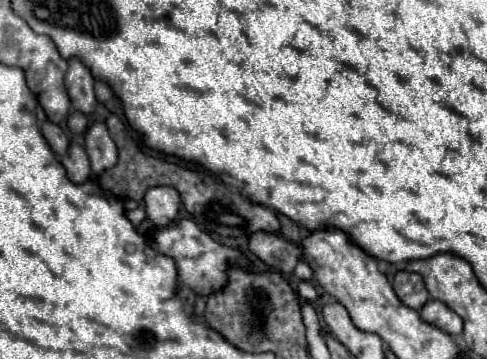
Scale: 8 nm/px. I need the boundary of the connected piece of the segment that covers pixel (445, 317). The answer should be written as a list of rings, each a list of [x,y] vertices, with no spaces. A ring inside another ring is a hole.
[[[428,301],[422,311],[420,311],[420,317],[424,321],[428,321],[430,325],[436,325],[438,329],[442,329],[444,333],[456,337],[462,333],[462,319],[448,307],[444,305],[442,301]]]

